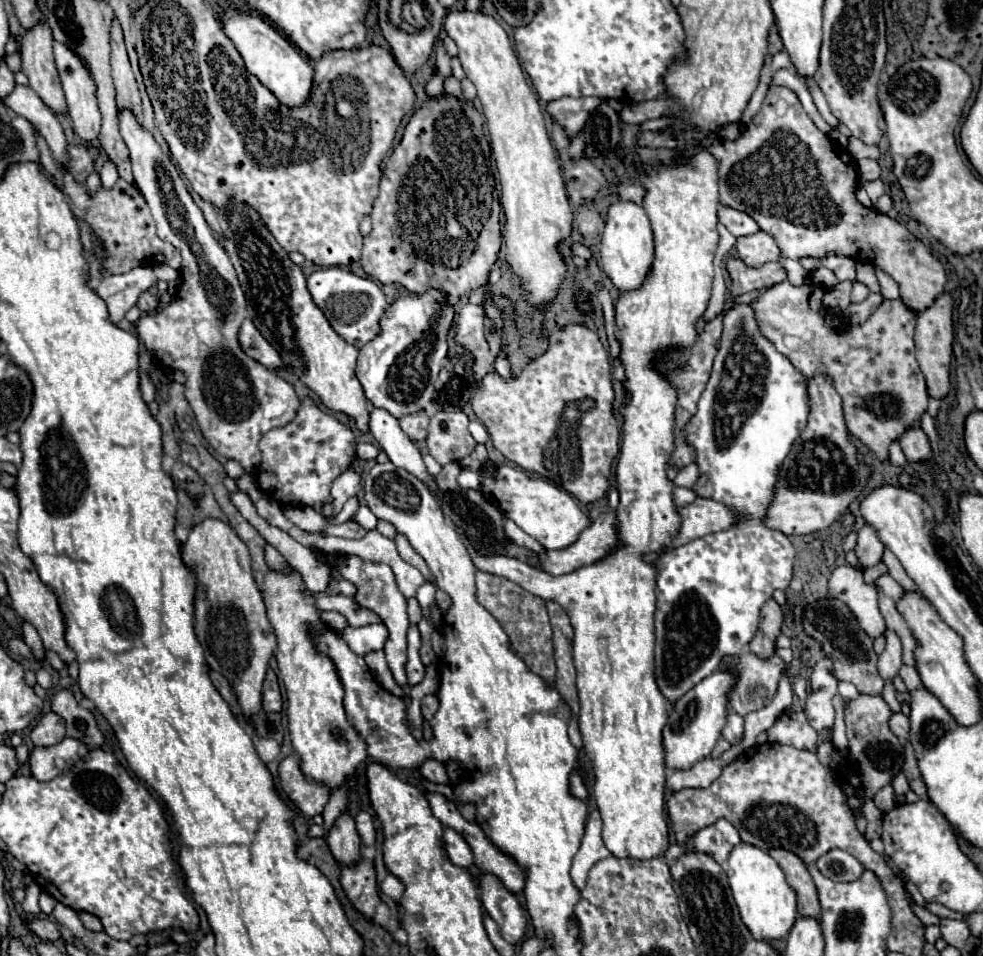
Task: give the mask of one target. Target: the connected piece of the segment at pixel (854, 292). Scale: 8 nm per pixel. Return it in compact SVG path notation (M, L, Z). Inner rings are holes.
M855 281L851 290L851 302L861 303L863 299L867 299L867 295L869 295L869 289L867 289L867 285L863 285L861 281Z

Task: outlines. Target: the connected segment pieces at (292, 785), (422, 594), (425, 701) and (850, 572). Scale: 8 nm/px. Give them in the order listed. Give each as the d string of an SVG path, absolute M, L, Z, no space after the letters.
M295 755L279 763L279 783L287 799L303 813L305 819L313 819L315 815L319 815L331 795L325 785L311 783L301 773Z
M423 583L421 587L419 587L419 591L417 591L417 601L419 601L419 605L421 605L421 611L423 611L423 615L425 617L429 617L429 613L431 613L431 607L433 607L433 603L435 603L435 585L431 585L431 583Z
M425 695L421 699L421 713L423 713L425 719L431 719L433 713L437 711L437 707L439 707L439 701L437 701L435 695Z
M851 565L837 567L829 579L829 595L845 601L871 637L885 633L885 621L877 607L877 589L863 581L861 569Z

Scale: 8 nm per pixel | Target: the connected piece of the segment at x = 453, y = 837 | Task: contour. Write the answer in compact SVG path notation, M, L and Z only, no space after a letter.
M445 827L445 835L443 835L443 843L445 843L445 851L449 855L449 859L459 865L459 867L469 867L473 863L473 853L471 847L467 845L467 841L463 839L461 833L457 833L451 827Z

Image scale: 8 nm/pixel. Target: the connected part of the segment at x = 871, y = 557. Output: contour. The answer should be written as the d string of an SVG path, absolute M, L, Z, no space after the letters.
M865 525L863 529L857 531L857 545L855 545L855 555L861 563L861 569L869 569L875 567L881 561L883 555L883 543L875 537L873 529L869 525Z

